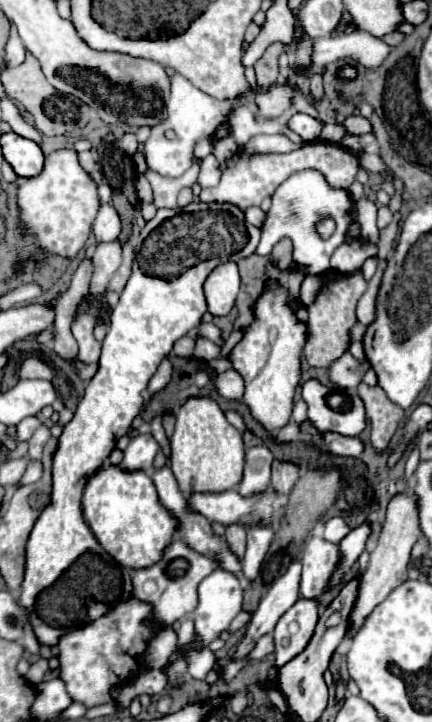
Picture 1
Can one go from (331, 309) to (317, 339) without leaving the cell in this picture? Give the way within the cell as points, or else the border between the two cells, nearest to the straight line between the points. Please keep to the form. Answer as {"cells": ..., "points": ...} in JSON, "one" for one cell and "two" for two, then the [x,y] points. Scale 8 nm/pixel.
{"cells":"one","points":[[332,326]]}

